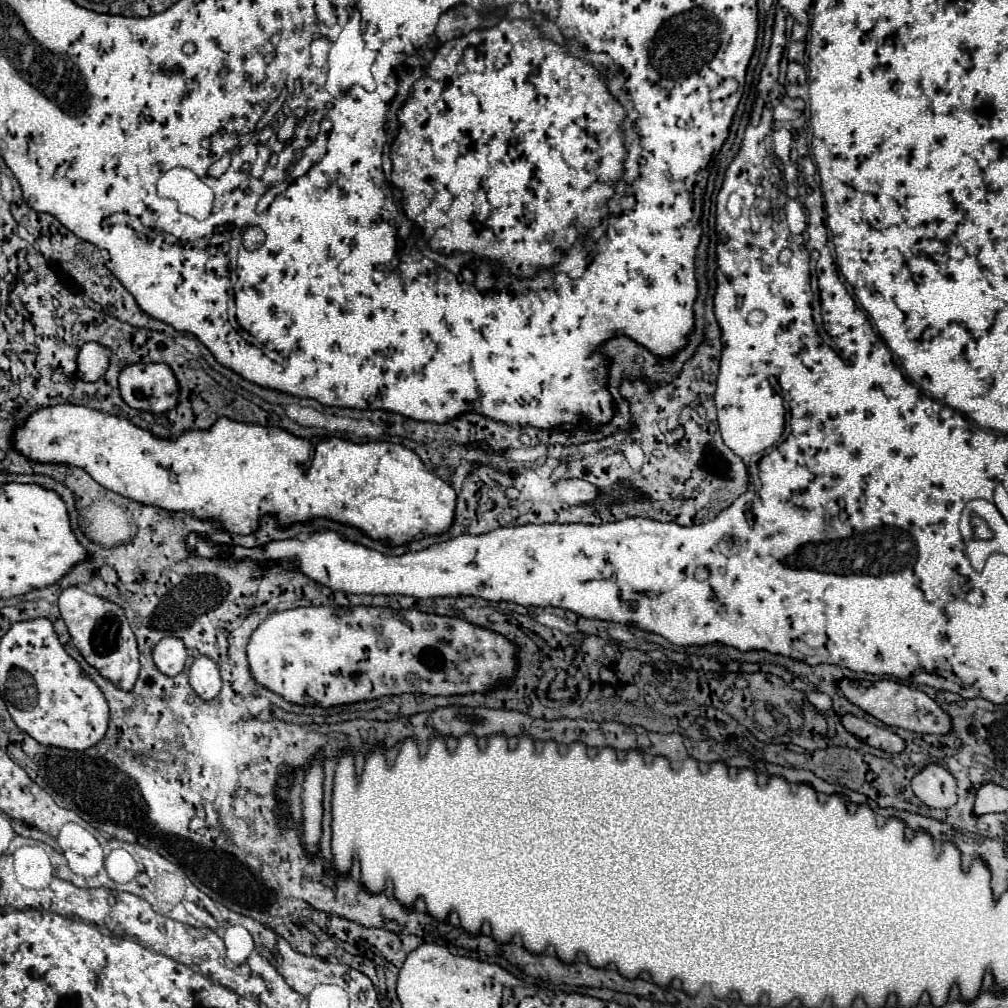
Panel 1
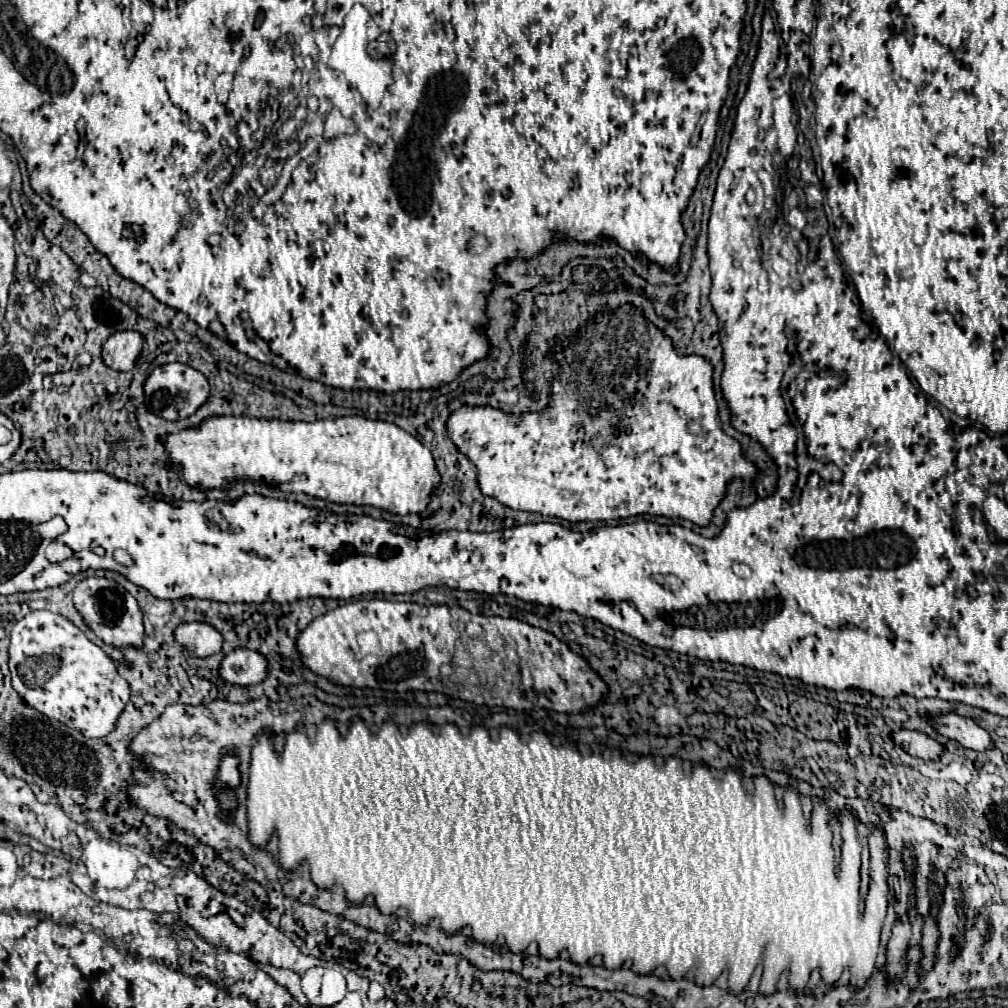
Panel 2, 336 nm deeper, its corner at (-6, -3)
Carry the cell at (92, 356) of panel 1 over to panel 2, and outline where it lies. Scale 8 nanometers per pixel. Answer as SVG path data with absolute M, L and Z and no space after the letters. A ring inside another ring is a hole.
M115 331L103 345L103 361L117 371L133 369L143 349L143 335L137 331Z

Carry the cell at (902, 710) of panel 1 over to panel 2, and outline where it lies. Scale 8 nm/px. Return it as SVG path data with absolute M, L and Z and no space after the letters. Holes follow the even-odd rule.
M947 713L947 715L935 717L933 725L937 727L937 731L941 735L955 739L957 743L961 743L967 749L973 749L973 751L993 749L991 735L983 727L979 727L973 719L961 717L957 713Z

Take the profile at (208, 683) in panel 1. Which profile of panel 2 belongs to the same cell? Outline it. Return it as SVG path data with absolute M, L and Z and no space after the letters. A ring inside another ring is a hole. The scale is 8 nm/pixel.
M235 649L225 655L221 677L233 685L257 685L267 677L267 659L253 649Z

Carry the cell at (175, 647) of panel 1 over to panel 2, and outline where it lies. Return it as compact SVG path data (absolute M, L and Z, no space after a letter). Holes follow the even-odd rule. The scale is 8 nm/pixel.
M199 621L181 623L175 629L175 637L187 649L187 653L195 657L209 657L213 653L219 653L223 645L221 633L213 625Z

